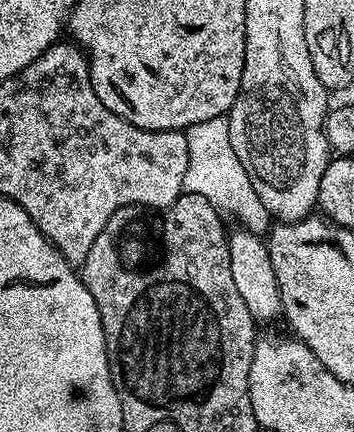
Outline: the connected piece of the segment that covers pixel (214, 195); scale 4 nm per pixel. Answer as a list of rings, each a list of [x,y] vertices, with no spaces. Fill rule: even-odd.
[[[225,116],[215,120],[203,120],[203,124],[195,124],[184,131],[189,153],[185,190],[203,196],[226,215],[234,214],[244,229],[261,236],[270,229],[271,213],[263,206],[263,201],[255,190],[252,173],[244,161],[241,163],[241,158],[237,155],[237,146],[233,143],[232,132],[229,131],[229,120]]]

